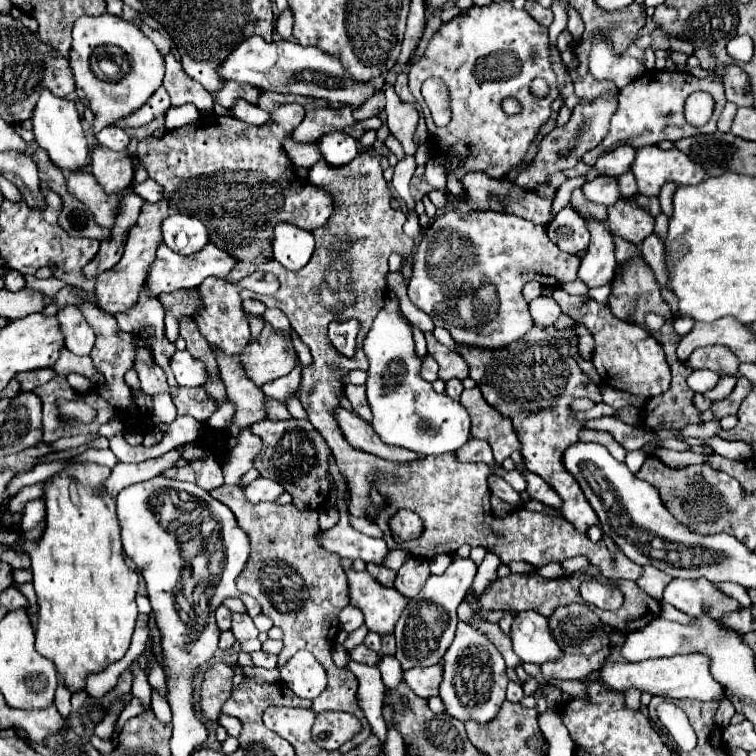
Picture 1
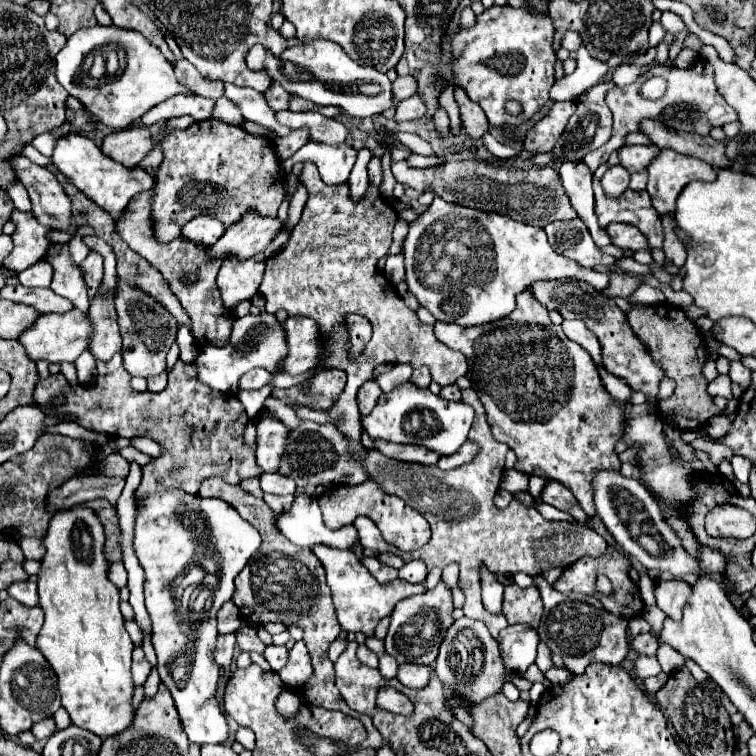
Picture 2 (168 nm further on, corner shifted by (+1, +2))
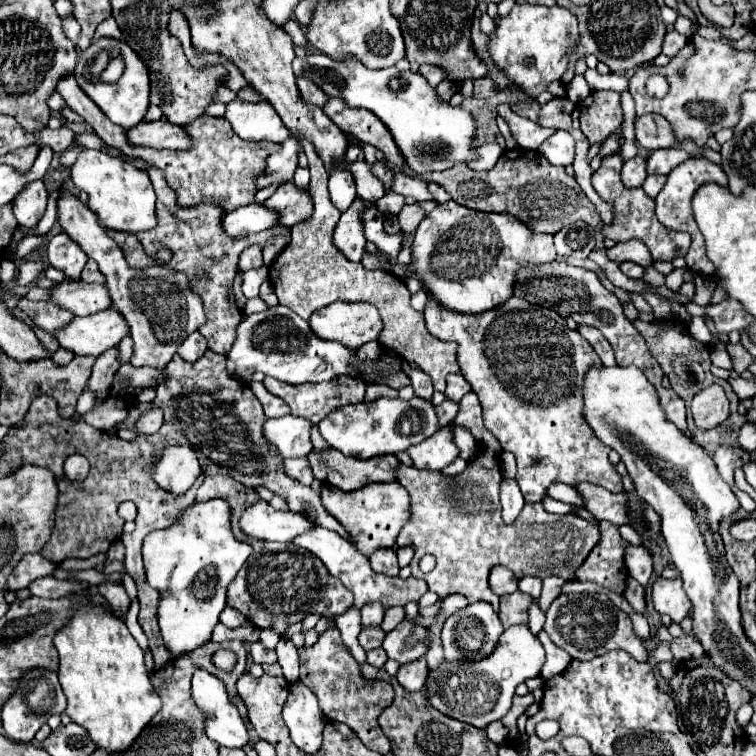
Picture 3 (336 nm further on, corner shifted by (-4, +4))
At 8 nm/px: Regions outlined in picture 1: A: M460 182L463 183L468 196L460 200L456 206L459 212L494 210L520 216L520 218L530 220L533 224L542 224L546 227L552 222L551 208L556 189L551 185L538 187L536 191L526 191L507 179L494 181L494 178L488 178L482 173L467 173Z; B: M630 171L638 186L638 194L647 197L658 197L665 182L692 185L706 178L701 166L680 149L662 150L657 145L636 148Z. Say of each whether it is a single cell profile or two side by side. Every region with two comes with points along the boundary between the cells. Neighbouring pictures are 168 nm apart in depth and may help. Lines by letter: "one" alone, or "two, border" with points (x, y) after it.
A: one
B: one

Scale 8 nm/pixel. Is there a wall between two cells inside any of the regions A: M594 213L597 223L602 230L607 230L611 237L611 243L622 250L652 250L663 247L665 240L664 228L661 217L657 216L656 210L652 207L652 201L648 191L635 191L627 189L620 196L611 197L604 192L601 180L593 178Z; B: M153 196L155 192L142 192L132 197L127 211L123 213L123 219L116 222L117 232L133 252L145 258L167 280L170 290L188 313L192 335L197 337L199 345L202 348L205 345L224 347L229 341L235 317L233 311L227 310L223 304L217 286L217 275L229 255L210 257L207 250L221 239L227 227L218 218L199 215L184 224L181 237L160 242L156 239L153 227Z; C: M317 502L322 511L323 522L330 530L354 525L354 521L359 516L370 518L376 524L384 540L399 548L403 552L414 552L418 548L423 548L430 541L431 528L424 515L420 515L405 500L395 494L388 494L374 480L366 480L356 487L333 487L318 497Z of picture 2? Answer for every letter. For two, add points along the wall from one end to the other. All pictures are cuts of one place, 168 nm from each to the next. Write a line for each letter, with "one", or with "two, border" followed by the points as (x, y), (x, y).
A: two, border (607, 229), (606, 227), (612, 222), (629, 223), (644, 237), (648, 248)
B: two, border (181, 237), (203, 243), (207, 247)
C: one

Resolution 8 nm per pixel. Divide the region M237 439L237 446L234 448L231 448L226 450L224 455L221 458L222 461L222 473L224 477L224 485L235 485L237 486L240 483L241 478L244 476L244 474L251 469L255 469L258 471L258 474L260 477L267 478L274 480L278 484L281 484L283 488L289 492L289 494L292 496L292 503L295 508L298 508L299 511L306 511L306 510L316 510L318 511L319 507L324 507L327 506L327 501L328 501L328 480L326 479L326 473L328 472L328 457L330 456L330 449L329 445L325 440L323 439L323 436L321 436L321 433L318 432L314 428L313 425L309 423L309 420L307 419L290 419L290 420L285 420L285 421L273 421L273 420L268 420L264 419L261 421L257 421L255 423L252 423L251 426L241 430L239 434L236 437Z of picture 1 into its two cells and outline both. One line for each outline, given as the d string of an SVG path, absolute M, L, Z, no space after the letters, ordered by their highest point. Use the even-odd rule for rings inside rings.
M264 419L261 421L257 421L255 423L252 423L251 426L248 427L250 430L250 433L255 434L255 436L259 437L262 440L262 446L261 450L258 451L256 455L254 455L254 458L252 458L252 466L253 469L258 471L258 474L260 477L267 478L274 480L278 484L281 484L283 488L289 492L289 494L292 496L292 503L295 508L298 508L299 511L306 511L306 510L316 510L318 511L319 507L324 507L327 506L327 501L328 501L328 480L326 479L326 473L328 472L328 457L330 456L330 449L329 445L325 440L323 439L323 436L321 436L321 433L318 432L314 428L313 425L309 423L309 420L307 419L290 419L290 420L285 420L285 421L273 421L273 420L268 420Z
M248 427L236 439L237 446L226 450L221 458L224 485L237 486L244 474L253 469L252 458L261 450L262 440L250 433Z

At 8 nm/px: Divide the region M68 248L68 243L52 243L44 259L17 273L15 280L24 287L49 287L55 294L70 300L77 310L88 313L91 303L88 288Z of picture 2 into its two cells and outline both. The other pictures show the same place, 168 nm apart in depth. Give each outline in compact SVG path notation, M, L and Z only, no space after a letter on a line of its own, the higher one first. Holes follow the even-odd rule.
M54 244L46 249L44 259L53 268L51 290L59 296L70 300L72 305L82 313L88 313L91 298L83 280L83 274L78 264L74 263L67 244Z
M42 259L27 270L17 273L15 280L24 287L50 287L52 275L52 265Z

